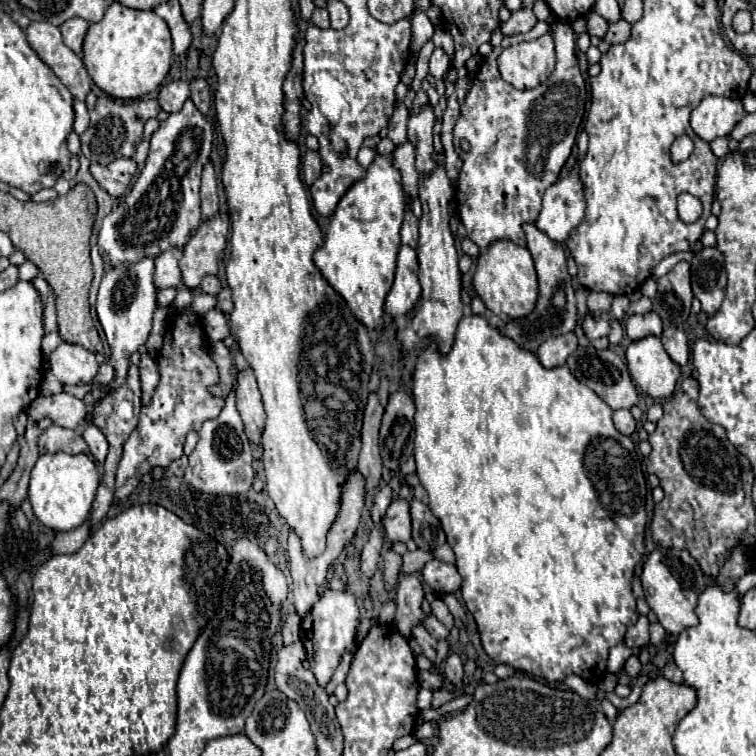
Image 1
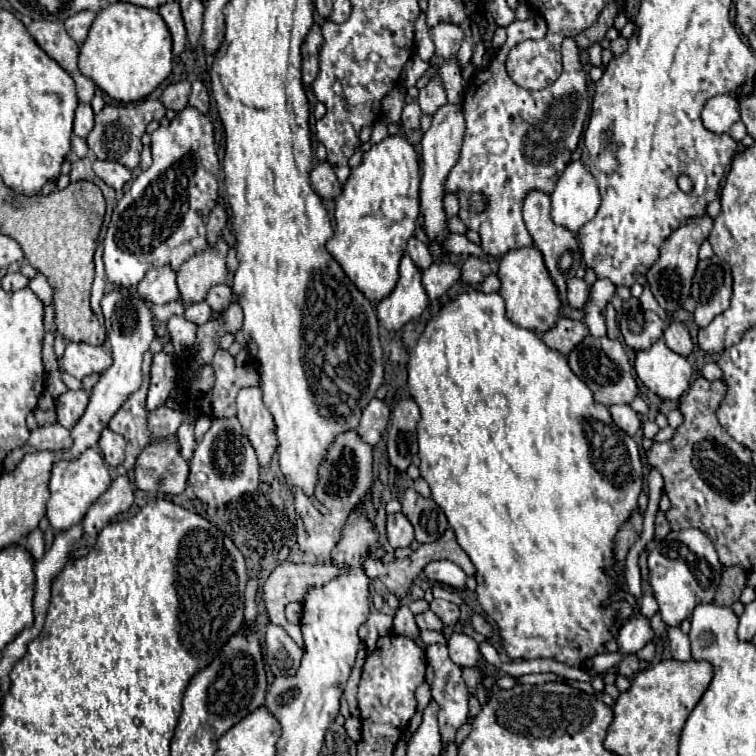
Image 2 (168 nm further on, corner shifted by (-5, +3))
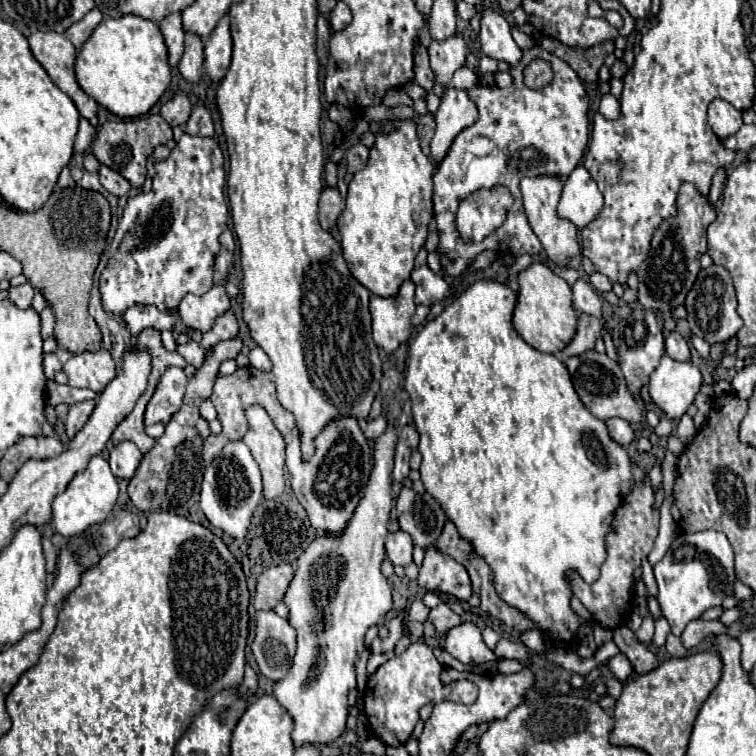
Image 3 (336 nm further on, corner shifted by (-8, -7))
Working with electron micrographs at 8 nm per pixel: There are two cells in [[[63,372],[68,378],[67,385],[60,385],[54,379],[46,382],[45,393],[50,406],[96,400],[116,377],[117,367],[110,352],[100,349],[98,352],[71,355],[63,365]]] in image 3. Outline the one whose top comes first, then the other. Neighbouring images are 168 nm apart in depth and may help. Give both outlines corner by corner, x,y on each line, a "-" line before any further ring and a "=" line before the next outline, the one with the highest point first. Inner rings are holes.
106,349
98,352
73,354
63,365
63,372
68,378
67,385
100,393
117,375
117,367
112,355
=
54,379
47,380
45,393
47,404
54,407
60,403
74,405
83,400
96,400
98,397
92,390
60,385

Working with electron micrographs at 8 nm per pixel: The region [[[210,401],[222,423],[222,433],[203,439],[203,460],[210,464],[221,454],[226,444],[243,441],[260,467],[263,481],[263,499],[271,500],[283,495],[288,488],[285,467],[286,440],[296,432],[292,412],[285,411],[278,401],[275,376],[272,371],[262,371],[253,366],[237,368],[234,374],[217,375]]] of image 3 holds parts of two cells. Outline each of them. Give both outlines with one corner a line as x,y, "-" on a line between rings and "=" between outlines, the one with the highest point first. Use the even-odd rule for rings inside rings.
244,366
237,368
234,374
220,376
217,375
213,386
210,401
214,404
218,413
218,421
222,423
222,433
218,435
210,435
203,439
203,460
210,464
214,459
221,454
222,449
226,444
233,441
243,441
244,435
247,431
246,409
250,406
257,405
264,408
268,413
280,435
288,440
294,432
296,432
296,420
292,412
285,411
282,404
278,401
276,390
275,376
272,371
262,371
253,366
=
250,406
245,415
247,431
243,442
260,467
263,499
278,498
289,486
285,467
286,440
280,435
264,408

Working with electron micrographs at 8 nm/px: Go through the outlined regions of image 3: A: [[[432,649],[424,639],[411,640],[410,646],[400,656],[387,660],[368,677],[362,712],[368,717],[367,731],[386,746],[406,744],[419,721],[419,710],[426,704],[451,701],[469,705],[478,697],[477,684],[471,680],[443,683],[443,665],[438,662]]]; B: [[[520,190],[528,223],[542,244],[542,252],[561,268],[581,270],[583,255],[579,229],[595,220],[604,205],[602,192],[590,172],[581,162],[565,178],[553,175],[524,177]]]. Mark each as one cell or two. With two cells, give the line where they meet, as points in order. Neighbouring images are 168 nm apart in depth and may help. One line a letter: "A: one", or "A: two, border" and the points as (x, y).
A: one
B: two, border (564, 178), (556, 211), (579, 228)

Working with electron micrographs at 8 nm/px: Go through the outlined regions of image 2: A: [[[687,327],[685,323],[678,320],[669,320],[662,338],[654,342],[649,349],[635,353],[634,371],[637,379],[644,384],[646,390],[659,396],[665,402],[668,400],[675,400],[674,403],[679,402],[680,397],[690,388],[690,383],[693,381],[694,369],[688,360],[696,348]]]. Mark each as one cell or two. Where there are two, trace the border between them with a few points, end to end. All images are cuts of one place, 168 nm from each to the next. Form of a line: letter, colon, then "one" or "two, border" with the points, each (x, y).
A: two, border (662, 336), (670, 349), (688, 358)

